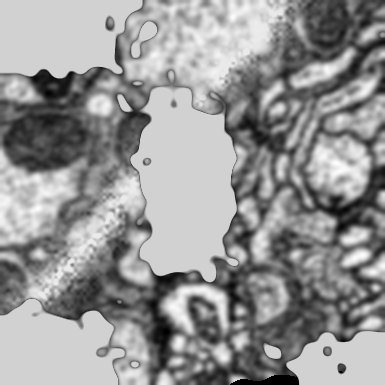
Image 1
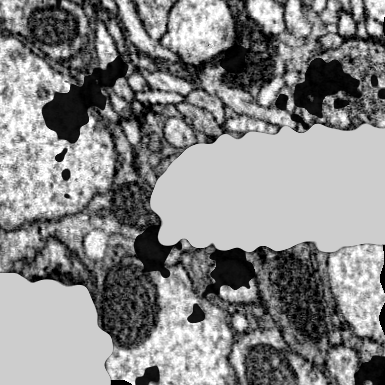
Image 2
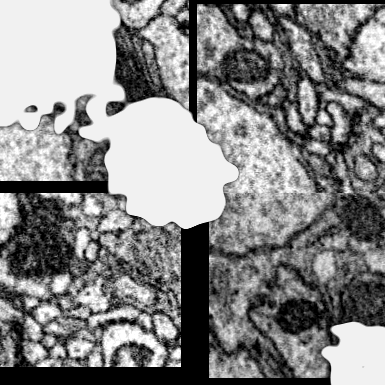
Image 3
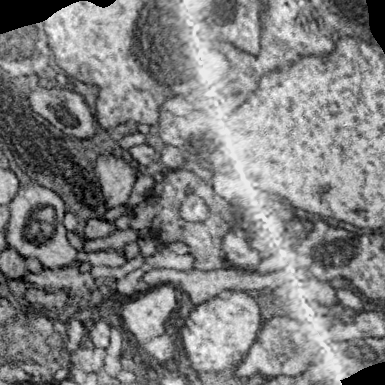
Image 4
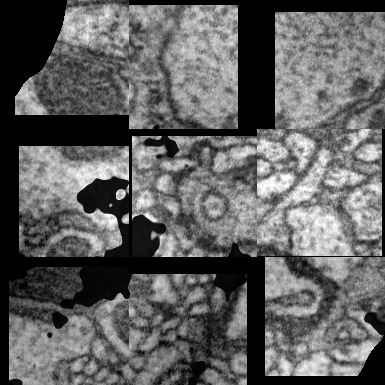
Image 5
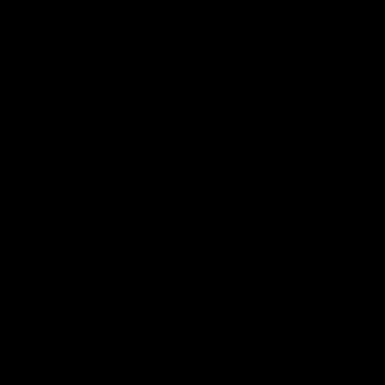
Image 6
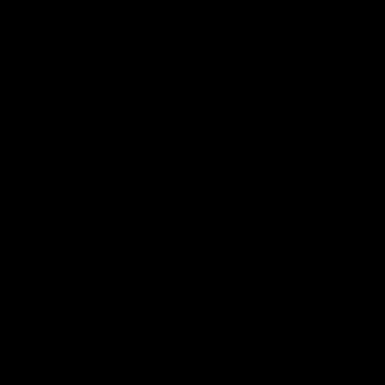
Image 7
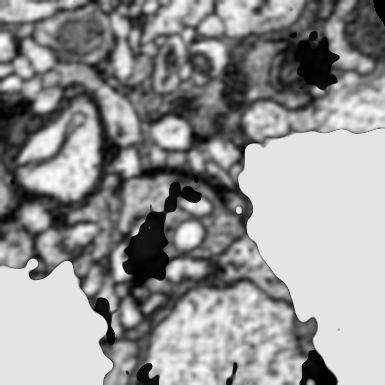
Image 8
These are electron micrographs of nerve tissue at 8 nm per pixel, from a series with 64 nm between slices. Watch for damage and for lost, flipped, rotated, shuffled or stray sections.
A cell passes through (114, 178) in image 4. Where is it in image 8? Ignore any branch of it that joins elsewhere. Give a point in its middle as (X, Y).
(220, 148)

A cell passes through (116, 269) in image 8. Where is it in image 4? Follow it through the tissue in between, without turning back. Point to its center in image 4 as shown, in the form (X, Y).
(237, 254)

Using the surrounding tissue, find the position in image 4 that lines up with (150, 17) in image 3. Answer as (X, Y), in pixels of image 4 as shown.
(14, 200)

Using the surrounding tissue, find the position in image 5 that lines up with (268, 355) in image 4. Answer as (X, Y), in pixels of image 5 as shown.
(368, 229)

